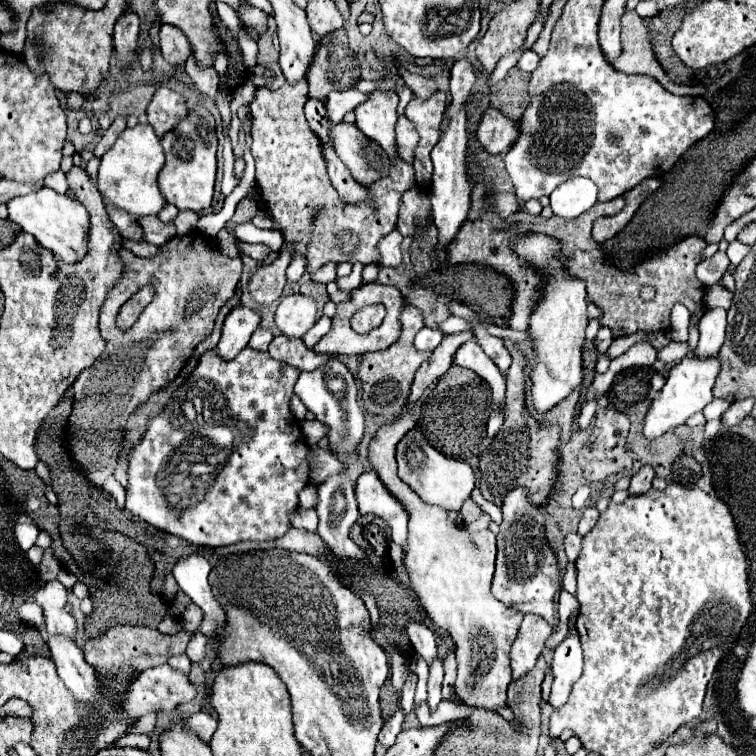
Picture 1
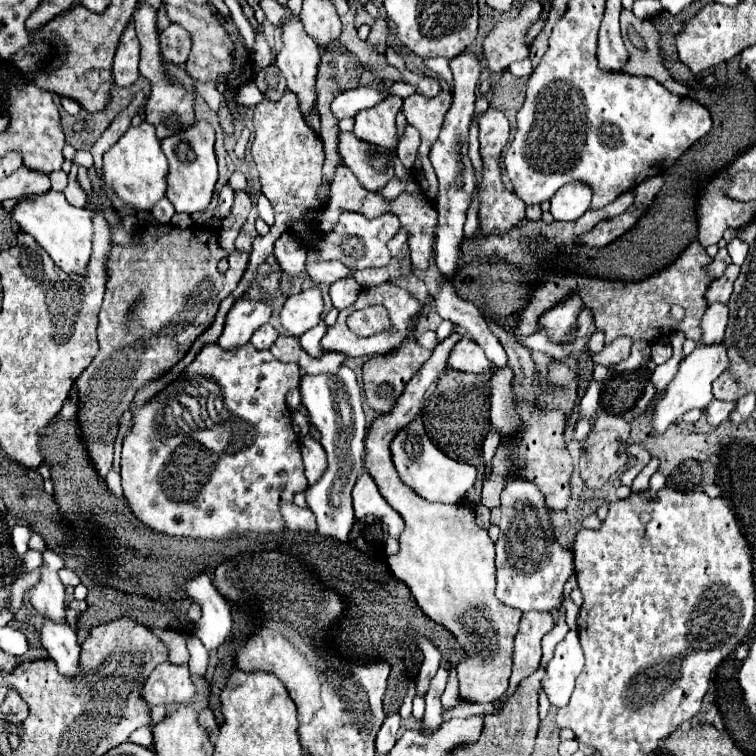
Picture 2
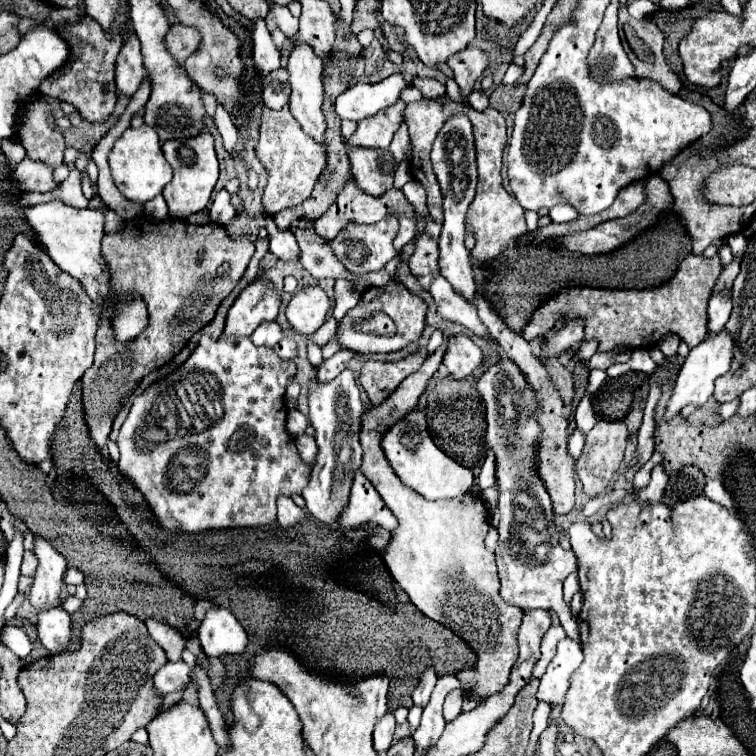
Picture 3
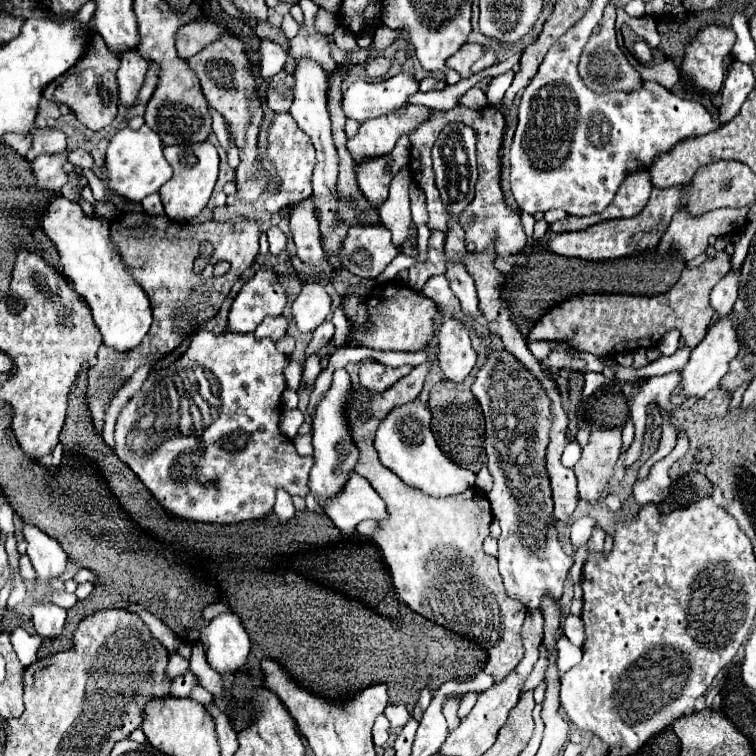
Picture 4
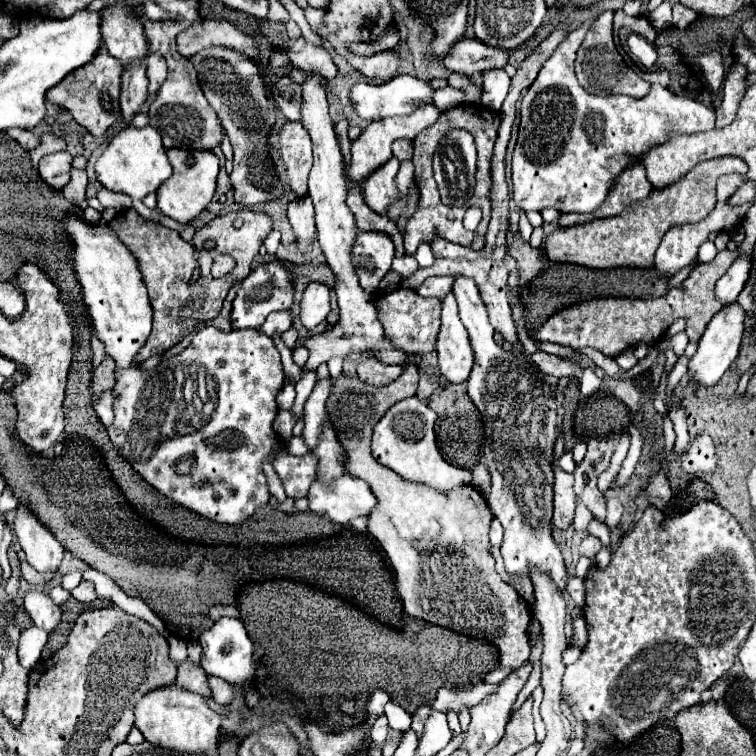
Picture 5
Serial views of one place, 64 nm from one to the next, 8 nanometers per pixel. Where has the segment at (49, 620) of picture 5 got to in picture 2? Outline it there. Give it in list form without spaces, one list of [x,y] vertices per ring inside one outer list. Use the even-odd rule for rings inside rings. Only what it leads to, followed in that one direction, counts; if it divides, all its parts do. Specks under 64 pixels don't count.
[[[44,618],[40,638],[42,638],[42,646],[46,648],[48,656],[52,660],[56,660],[58,670],[64,676],[76,678],[78,676],[80,646],[76,642],[76,634],[70,628],[70,624],[68,622],[54,622],[50,618]]]

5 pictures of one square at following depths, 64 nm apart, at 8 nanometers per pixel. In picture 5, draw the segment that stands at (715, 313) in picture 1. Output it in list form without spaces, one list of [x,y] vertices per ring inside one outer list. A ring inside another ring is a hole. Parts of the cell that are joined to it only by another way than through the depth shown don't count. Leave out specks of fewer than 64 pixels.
[[[754,252],[738,256],[732,262],[732,266],[728,268],[728,272],[718,280],[718,284],[716,284],[716,296],[722,300],[722,304],[736,302],[738,294],[742,292],[748,276],[750,276],[752,258],[754,258]]]

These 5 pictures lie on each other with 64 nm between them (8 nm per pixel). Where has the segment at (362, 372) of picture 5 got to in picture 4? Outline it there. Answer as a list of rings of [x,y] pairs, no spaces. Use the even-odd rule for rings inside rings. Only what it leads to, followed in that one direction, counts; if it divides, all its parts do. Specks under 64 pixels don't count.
[[[362,362],[360,364],[360,384],[372,392],[384,392],[402,376],[406,376],[412,366],[384,366],[380,362]]]

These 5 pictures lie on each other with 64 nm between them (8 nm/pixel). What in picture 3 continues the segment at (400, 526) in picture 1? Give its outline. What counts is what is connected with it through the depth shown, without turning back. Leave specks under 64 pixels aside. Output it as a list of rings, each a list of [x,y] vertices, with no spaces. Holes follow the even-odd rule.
[[[356,472],[348,504],[344,506],[338,524],[344,530],[344,534],[350,534],[352,530],[356,530],[360,524],[366,522],[376,522],[386,530],[396,528],[396,518],[392,516],[392,512],[376,492],[376,488],[362,472]]]

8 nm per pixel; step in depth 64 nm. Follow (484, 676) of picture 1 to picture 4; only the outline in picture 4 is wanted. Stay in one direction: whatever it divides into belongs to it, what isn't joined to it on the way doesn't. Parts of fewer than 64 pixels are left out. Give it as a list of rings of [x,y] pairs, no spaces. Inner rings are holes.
[[[430,362],[414,366],[408,376],[400,378],[392,388],[380,394],[364,388],[352,388],[352,400],[348,402],[344,416],[352,432],[352,442],[360,450],[354,472],[364,476],[386,502],[388,518],[378,522],[372,536],[382,548],[388,566],[392,566],[390,572],[398,596],[412,612],[418,612],[420,616],[450,628],[468,640],[476,640],[488,652],[484,672],[494,674],[500,682],[524,656],[520,628],[528,610],[506,594],[496,558],[482,550],[482,542],[488,538],[488,526],[492,522],[492,510],[486,494],[468,488],[454,496],[432,498],[418,488],[408,488],[396,474],[380,464],[374,450],[374,434],[380,420],[384,420],[394,406],[418,398],[428,370]]]

